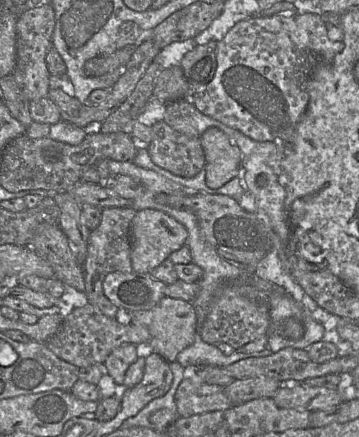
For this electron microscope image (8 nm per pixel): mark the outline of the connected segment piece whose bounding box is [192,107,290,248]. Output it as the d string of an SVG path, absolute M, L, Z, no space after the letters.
M196 107L195 109L196 111L192 114L192 120L195 123L195 127L200 137L208 129L215 127L224 132L231 141L238 146L242 154L242 167L244 169L243 178L245 182L244 186L246 186L246 190L255 198L257 213L268 221L282 243L288 248L290 233L286 227L284 208L286 190L278 181L278 176L280 174L279 164L284 157L284 152L282 147L280 147L279 142L255 141L244 135L242 132L202 114Z

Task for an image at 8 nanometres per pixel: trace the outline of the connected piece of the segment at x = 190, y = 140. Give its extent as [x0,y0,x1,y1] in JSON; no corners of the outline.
[147,121,205,178]

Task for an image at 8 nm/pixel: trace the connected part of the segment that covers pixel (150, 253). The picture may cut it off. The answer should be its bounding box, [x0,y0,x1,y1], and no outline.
[130,209,188,273]

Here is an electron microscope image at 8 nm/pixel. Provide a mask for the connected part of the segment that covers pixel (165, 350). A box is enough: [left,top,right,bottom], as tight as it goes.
[131,297,196,362]

